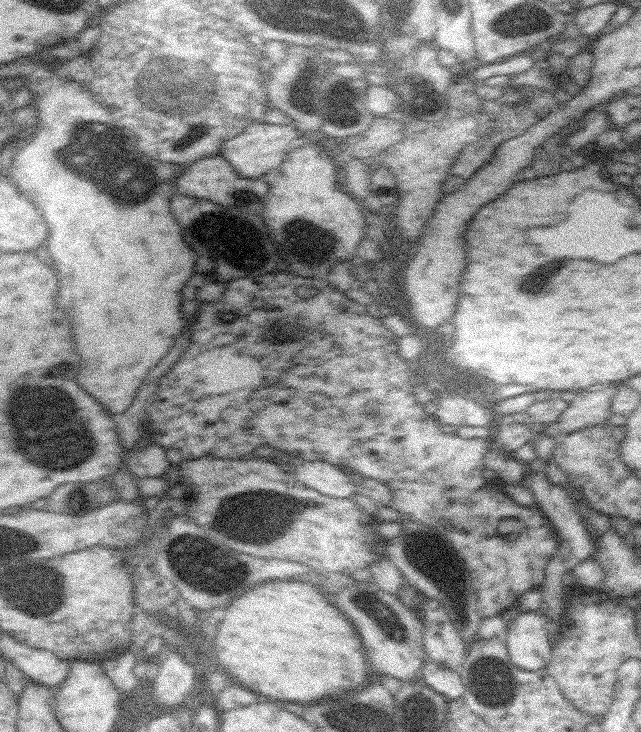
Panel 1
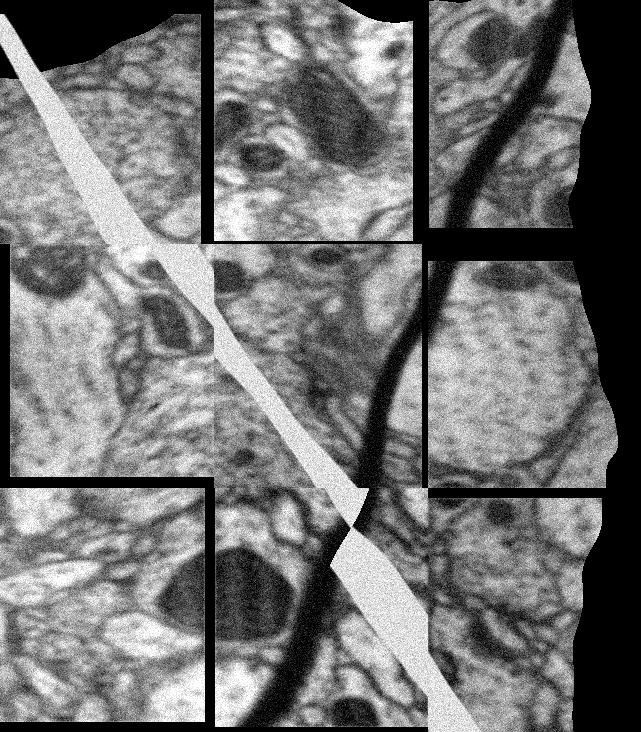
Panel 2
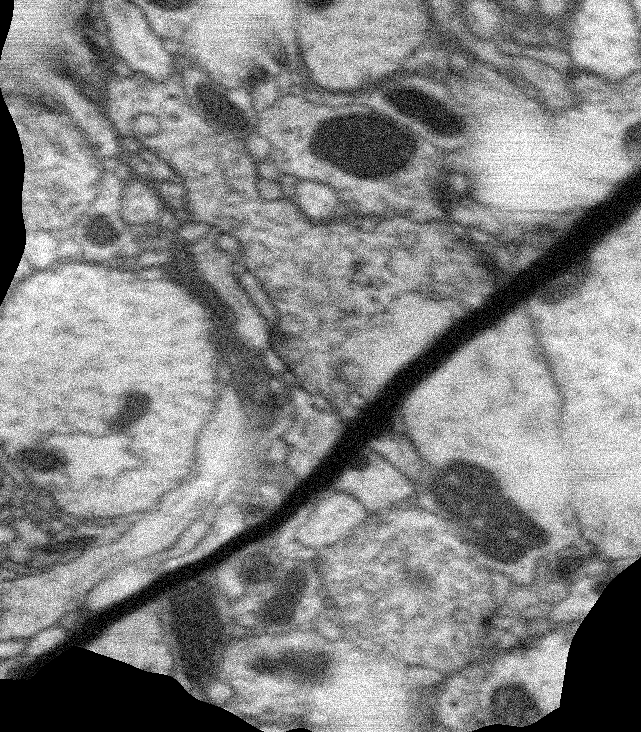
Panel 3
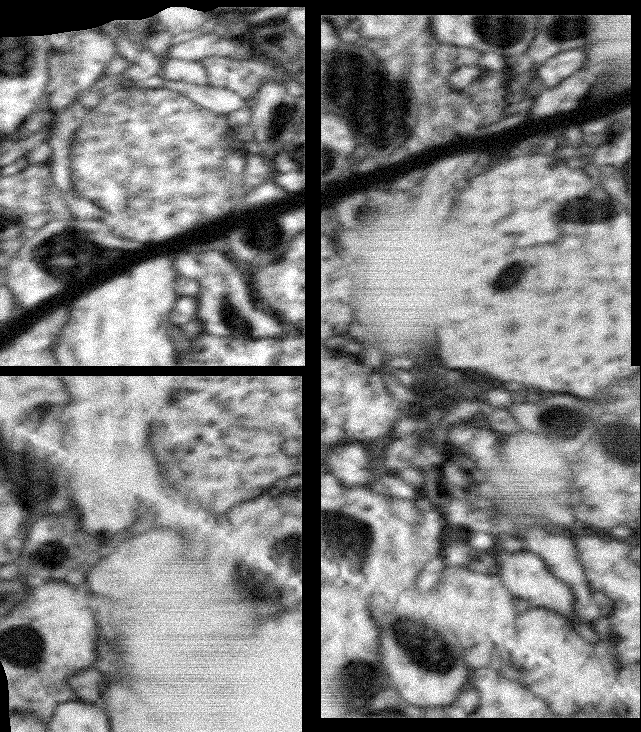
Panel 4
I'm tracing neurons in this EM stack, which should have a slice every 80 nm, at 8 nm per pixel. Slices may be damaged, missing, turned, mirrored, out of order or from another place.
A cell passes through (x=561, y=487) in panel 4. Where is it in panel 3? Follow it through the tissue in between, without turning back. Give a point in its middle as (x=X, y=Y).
(x=140, y=205)

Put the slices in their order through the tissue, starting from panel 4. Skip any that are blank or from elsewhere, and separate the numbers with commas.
4, 2, 3, 1

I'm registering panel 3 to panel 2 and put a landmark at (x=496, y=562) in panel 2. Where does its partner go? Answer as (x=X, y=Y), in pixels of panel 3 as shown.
(x=50, y=150)

